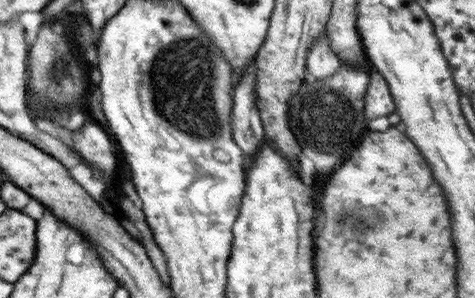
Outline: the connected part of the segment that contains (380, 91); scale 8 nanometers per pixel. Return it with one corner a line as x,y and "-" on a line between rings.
372,70
365,94
364,118
366,118
366,124
370,120
376,120
376,118
392,114
394,108
395,102
386,79
380,72

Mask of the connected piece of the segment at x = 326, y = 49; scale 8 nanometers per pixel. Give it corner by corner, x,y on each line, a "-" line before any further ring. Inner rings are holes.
325,30
307,54
308,76
318,81
326,80
338,72
341,65
339,58
330,48
327,30

